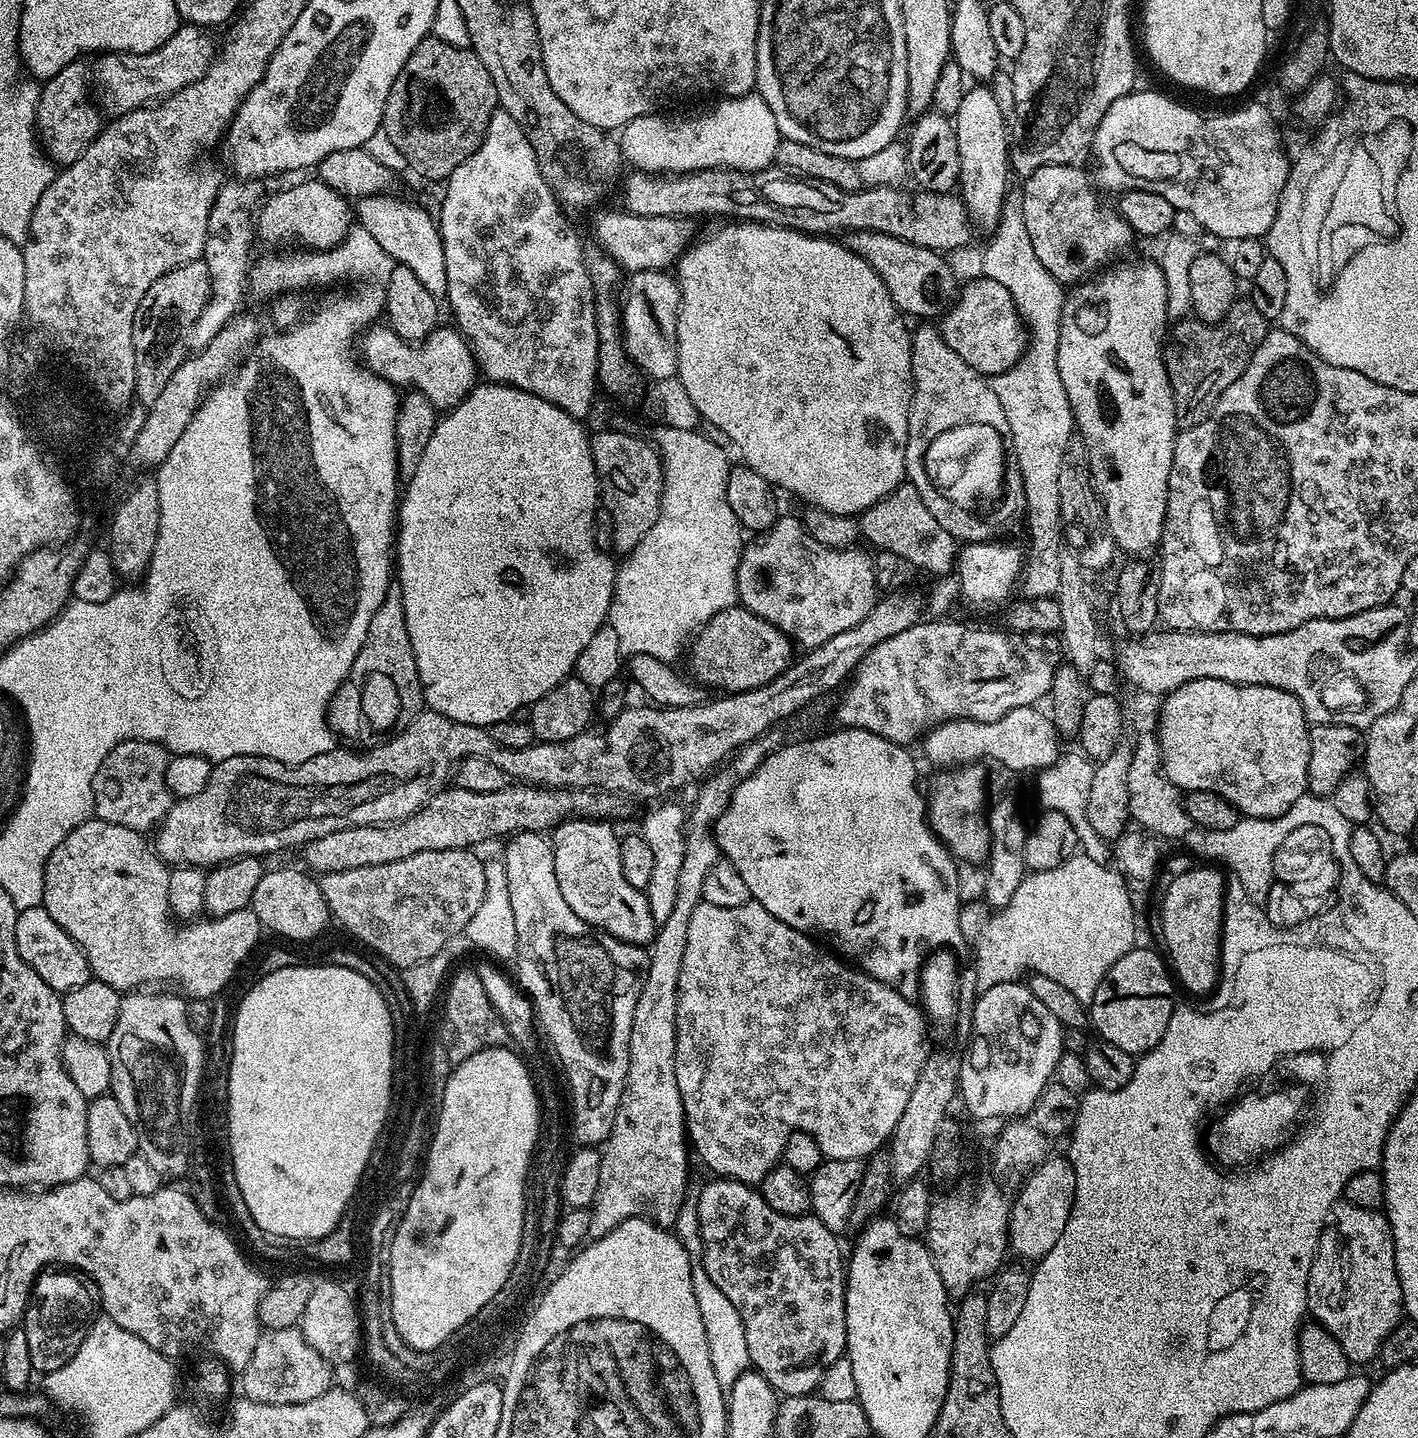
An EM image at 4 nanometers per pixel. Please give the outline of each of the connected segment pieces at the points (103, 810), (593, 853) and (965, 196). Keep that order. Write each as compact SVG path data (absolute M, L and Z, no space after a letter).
M127 740L118 742L102 766L94 774L92 783L92 810L95 819L102 822L114 822L114 826L126 826L148 834L159 826L172 808L174 797L166 786L166 766L170 753L164 745L149 740Z
M573 818L554 829L554 874L562 890L562 898L570 910L593 928L609 932L627 944L651 945L656 939L657 924L650 914L648 897L641 889L626 882L622 874L621 837L611 823L603 820Z
M972 87L965 91L962 106L958 106L954 117L960 159L958 195L964 201L969 221L977 229L992 230L1000 222L1004 197L1010 191L1010 185L1008 185L1010 128L1006 123L1005 109L1001 108L1000 103L993 98L991 87Z

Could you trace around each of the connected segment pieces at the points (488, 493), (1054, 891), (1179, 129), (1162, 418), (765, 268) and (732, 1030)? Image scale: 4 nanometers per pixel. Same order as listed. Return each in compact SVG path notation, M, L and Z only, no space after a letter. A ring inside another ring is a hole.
M491 382L477 383L476 387L473 388L455 408L445 411L443 415L437 419L436 429L430 434L430 442L426 442L426 450L422 454L422 462L418 462L414 474L407 481L408 489L406 489L405 492L403 489L402 499L398 504L398 535L394 540L395 547L398 551L394 556L394 570L398 576L400 574L398 583L400 585L400 593L402 594L402 606L406 609L406 630L410 634L412 657L418 666L418 678L422 686L425 705L427 705L431 711L442 714L454 722L473 724L474 726L483 728L497 724L503 720L513 719L513 717L519 713L516 712L519 708L527 709L534 702L538 702L538 698L542 698L547 692L554 690L554 686L558 686L562 681L567 680L569 676L573 675L578 654L582 654L582 650L586 647L586 642L590 642L590 638L594 638L594 634L596 634L600 628L605 627L608 611L610 610L610 602L614 594L614 582L616 581L616 569L618 564L615 559L612 561L611 558L596 545L595 538L591 536L592 523L596 520L596 508L598 512L602 504L600 499L600 479L596 473L596 467L594 466L589 433L584 433L584 428L580 424L583 423L581 423L577 417L566 414L566 410L562 410L558 406L554 406L550 402L538 398L534 394L512 388L509 384L493 384Z
M1083 854L1070 857L1062 866L1054 866L1054 870L1025 875L1018 890L1014 890L1014 898L991 914L980 902L965 903L960 909L960 929L976 955L977 989L1011 984L1025 974L1046 974L1046 978L1054 978L1054 982L1066 986L1066 990L1085 1006L1091 1005L1094 990L1098 990L1102 978L1106 978L1106 970L1137 943L1136 920L1138 914L1131 908L1125 880L1115 867L1094 862Z
M1133 90L1118 98L1118 102L1106 110L1094 134L1090 152L1096 155L1095 183L1105 193L1150 190L1162 194L1162 198L1179 211L1194 214L1205 233L1213 232L1227 242L1260 238L1267 234L1274 222L1290 167L1271 114L1260 104L1248 104L1225 116L1203 116L1160 92L1140 91Z
M1144 260L1125 268L1109 267L1091 282L1073 287L1062 310L1058 338L1058 374L1072 407L1072 419L1090 454L1092 487L1100 497L1104 519L1117 549L1140 558L1157 547L1164 529L1170 466L1178 429L1174 394L1164 365L1166 329L1170 324L1166 286L1159 263Z
M724 222L721 224L724 225L721 228L714 229L705 240L697 239L689 247L688 251L680 257L674 268L674 276L680 285L680 308L677 314L675 332L675 375L682 386L686 388L686 394L689 395L690 401L697 407L701 421L707 422L709 420L722 435L728 436L729 442L740 451L739 459L747 464L749 468L753 468L758 474L762 474L762 478L766 478L769 484L777 489L785 488L786 491L793 492L798 499L805 500L803 502L805 505L821 508L822 510L830 510L830 514L859 517L860 513L865 512L867 508L874 506L880 500L887 498L899 484L905 483L906 480L904 475L904 455L906 454L906 442L908 441L908 419L910 418L910 402L912 401L912 332L910 328L904 325L906 323L905 317L900 309L897 308L894 298L890 298L890 290L886 290L882 278L878 278L876 271L865 260L858 258L858 254L854 254L851 250L845 248L843 243L836 241L835 244L832 241L835 239L825 238L820 234L809 234L794 228L773 226L759 222Z
M701 902L694 914L690 914L690 930L686 930L682 970L678 974L674 1070L684 1103L684 1123L691 1147L717 1177L759 1186L768 1171L781 1163L786 1142L790 1134L795 1132L809 1132L818 1142L821 1157L829 1160L864 1160L889 1143L914 1090L926 1055L926 1016L921 1005L902 998L902 994L878 982L859 967L845 962L839 955L831 956L812 940L815 939L811 935L799 932L786 922L774 918L766 906L755 902L742 906L714 906Z

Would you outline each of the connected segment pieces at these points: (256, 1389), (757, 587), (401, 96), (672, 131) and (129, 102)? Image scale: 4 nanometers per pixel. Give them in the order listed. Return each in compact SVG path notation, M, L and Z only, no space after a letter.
M299 1327L273 1328L261 1331L258 1346L254 1346L254 1354L250 1362L242 1369L244 1376L243 1395L259 1404L297 1404L310 1402L312 1398L321 1396L327 1388L333 1387L333 1369L327 1360L306 1342Z
M781 515L774 526L753 535L745 543L736 571L739 603L749 608L754 615L769 620L774 627L782 629L799 647L801 644L801 649L822 646L822 642L834 638L834 634L842 634L858 626L858 622L870 614L877 602L878 589L872 569L872 556L856 551L855 547L822 546L822 542L814 542L814 538L810 538L797 517L795 520L792 516Z
M425 38L406 58L406 66L394 78L394 86L390 86L382 132L418 175L444 182L482 146L490 118L497 110L490 70L482 66L471 47L459 48Z
M758 94L729 96L715 101L713 108L693 116L653 114L634 118L619 129L618 148L633 169L649 174L701 172L704 168L733 168L757 172L776 159L782 139L770 106Z
M185 23L158 50L150 50L146 54L106 52L97 55L95 60L100 68L91 69L90 80L95 91L96 88L100 91L103 111L112 118L125 116L135 108L159 102L165 96L173 96L178 90L198 82L198 78L202 78L202 74L206 74L212 65L212 58L218 51L208 35L197 25Z

